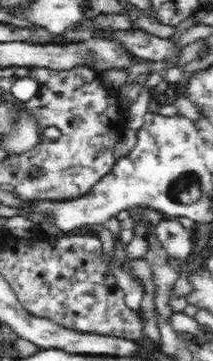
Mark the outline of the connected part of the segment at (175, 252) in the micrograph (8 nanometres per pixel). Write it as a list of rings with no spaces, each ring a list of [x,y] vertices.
[[[165,217],[154,228],[155,239],[169,256],[187,259],[193,248],[193,235],[182,223]]]

